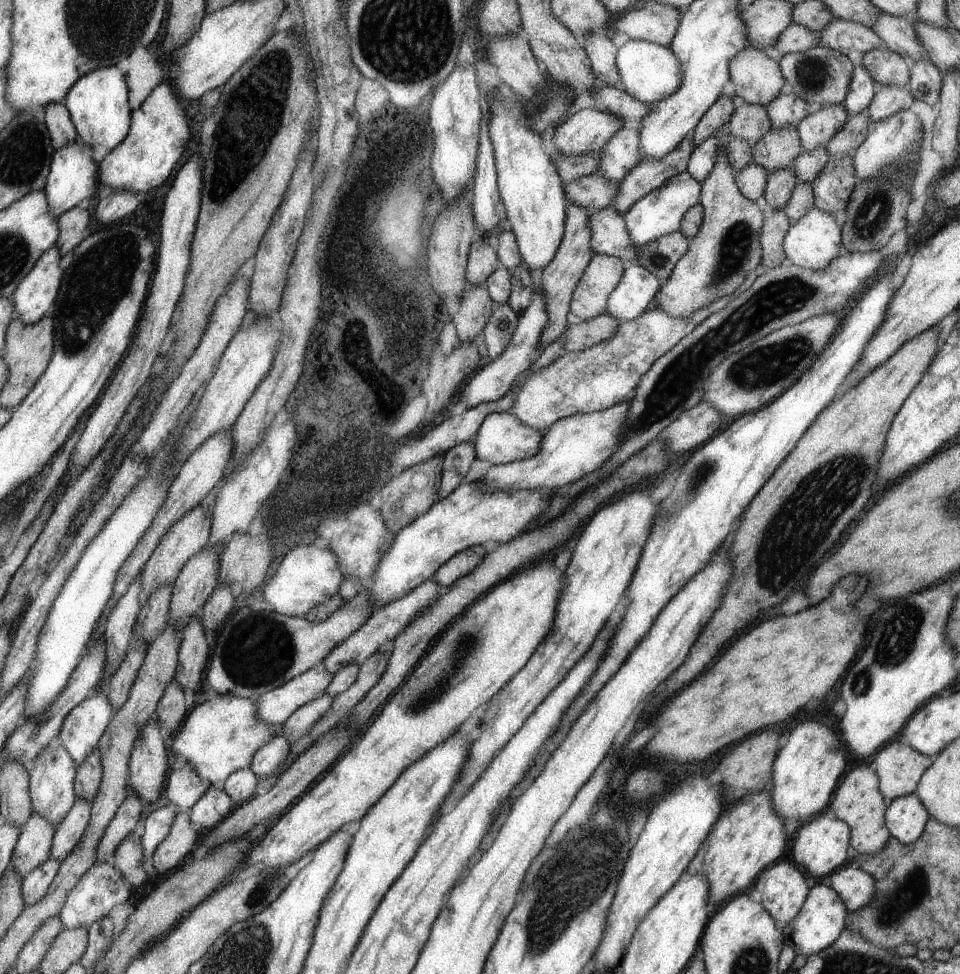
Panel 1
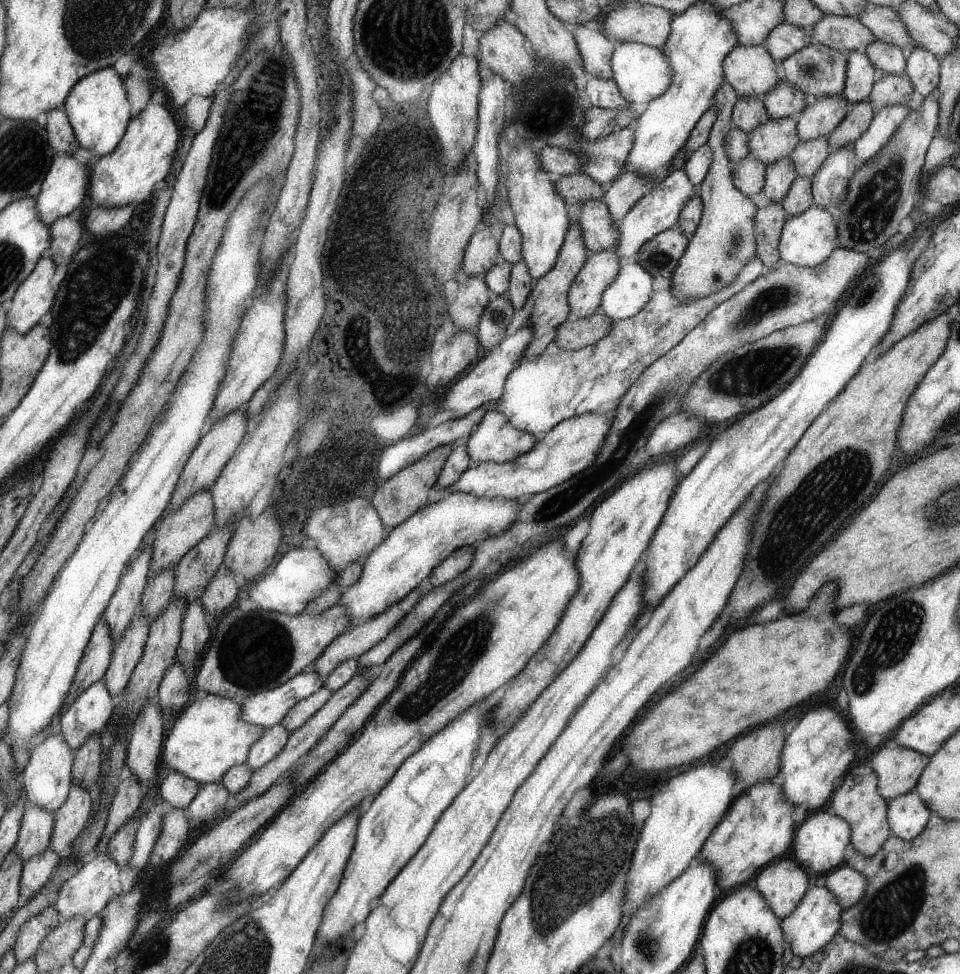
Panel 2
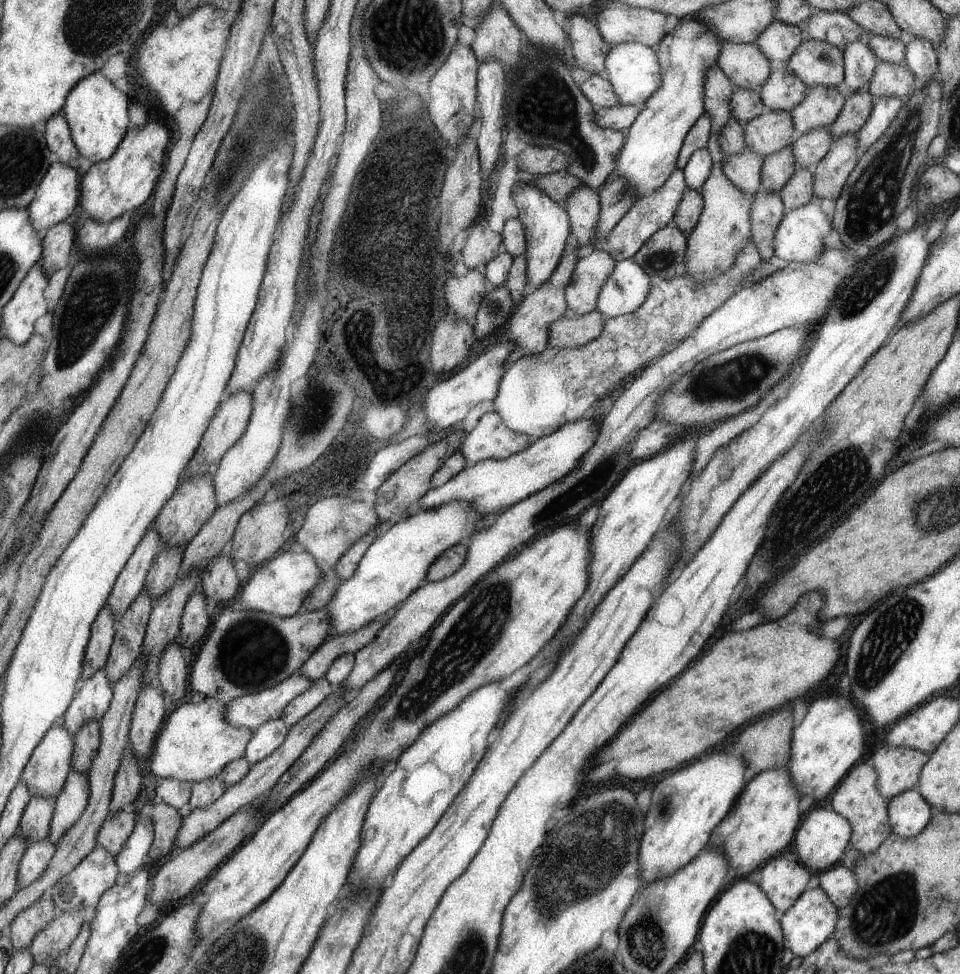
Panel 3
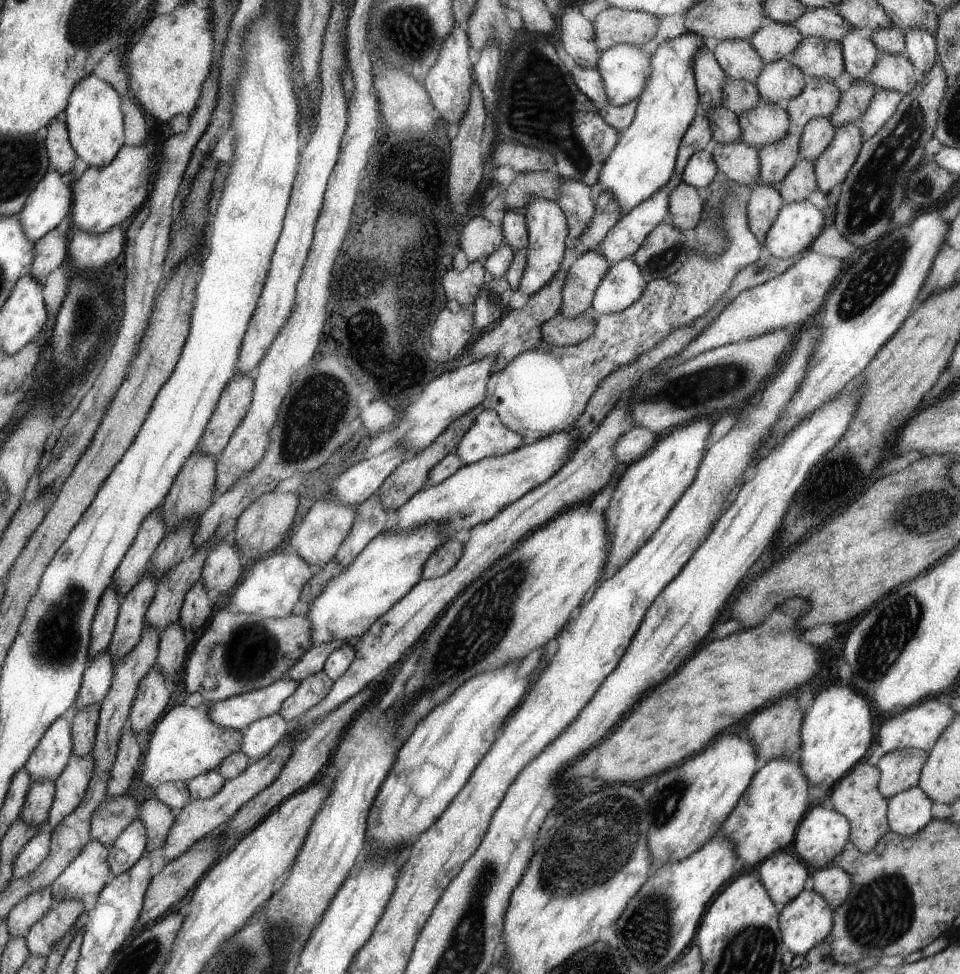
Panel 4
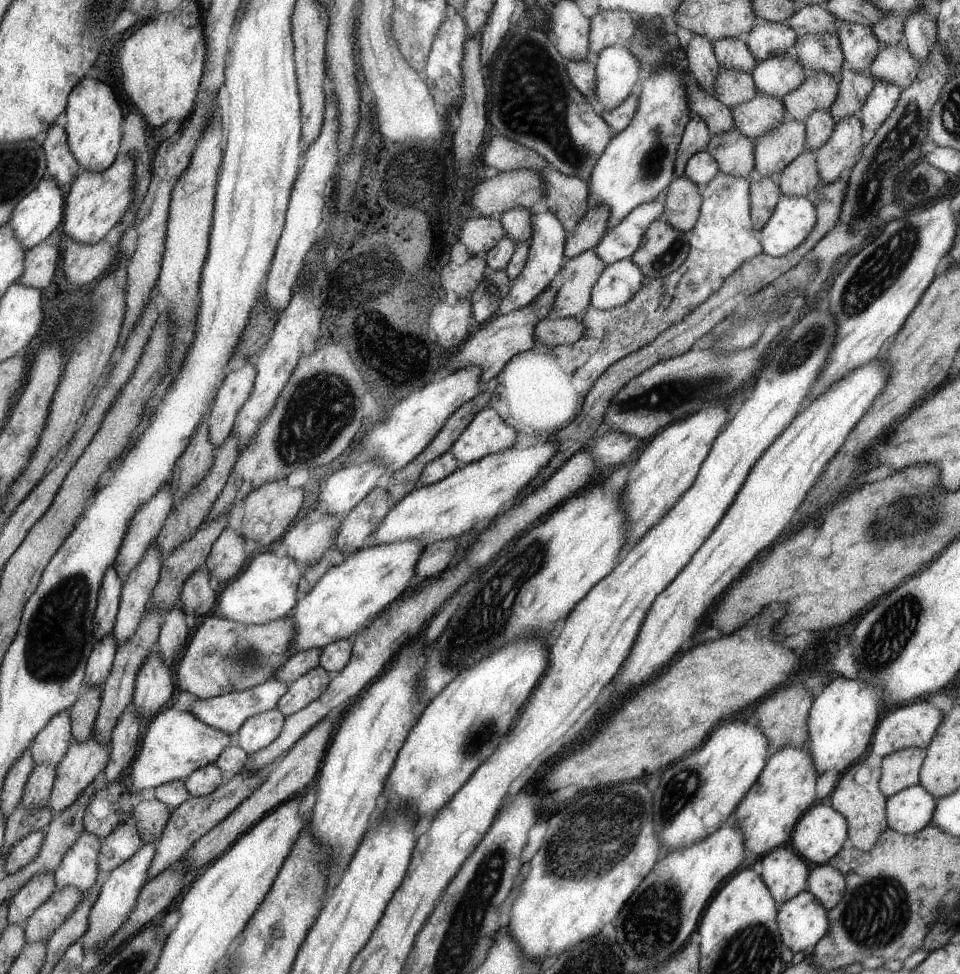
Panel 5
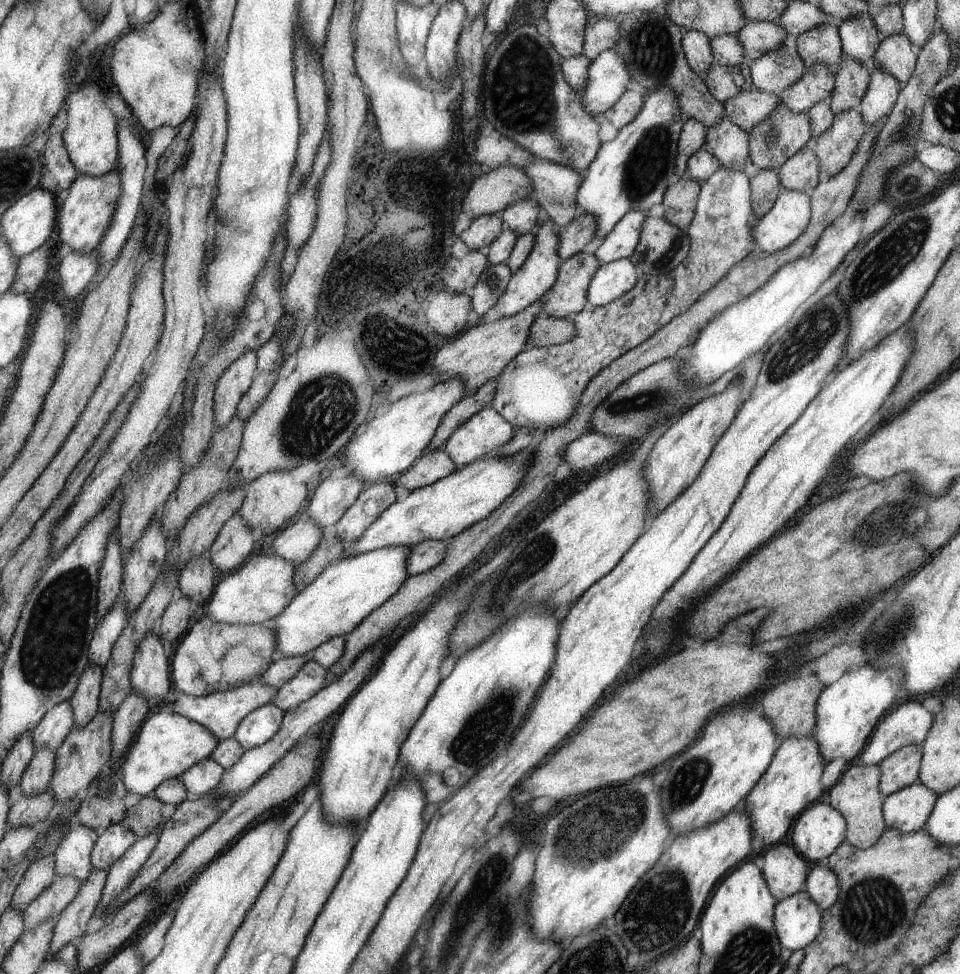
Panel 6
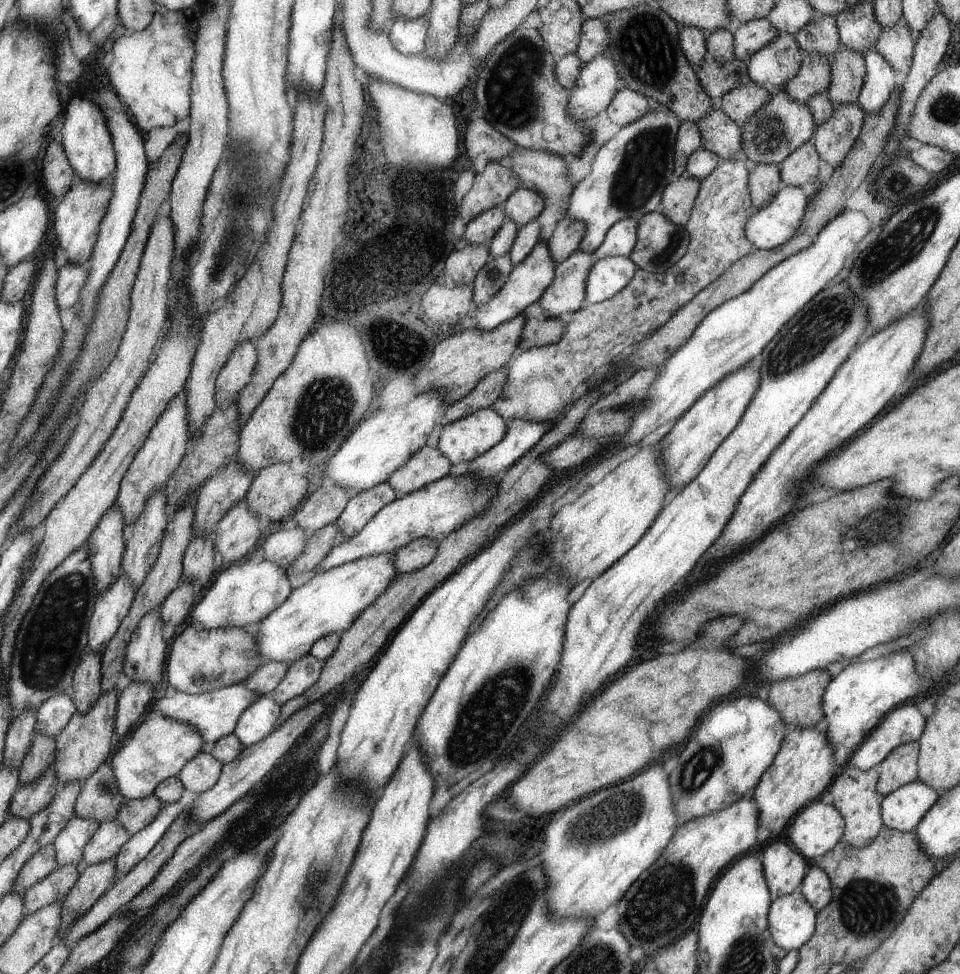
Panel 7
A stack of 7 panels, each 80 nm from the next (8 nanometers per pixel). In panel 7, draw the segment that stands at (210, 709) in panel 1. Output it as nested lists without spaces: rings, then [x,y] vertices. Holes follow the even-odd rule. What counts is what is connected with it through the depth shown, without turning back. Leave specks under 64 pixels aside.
[[[155,711],[126,740],[122,740],[122,746],[110,764],[125,800],[141,799],[154,794],[163,780],[178,777],[186,764],[200,752],[208,751],[209,747],[194,725]]]

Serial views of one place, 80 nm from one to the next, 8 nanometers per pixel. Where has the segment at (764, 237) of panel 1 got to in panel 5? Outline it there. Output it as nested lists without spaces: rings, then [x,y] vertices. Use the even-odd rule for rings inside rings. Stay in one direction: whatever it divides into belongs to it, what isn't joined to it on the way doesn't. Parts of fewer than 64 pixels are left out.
[[[762,177],[760,181],[750,182],[751,221],[756,231],[760,232],[767,225],[781,197],[776,178]]]

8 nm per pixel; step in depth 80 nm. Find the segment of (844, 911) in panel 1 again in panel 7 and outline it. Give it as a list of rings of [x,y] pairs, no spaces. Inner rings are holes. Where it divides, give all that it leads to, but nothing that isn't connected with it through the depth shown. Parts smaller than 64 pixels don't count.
[[[800,890],[777,898],[769,909],[769,928],[780,948],[796,951],[816,932],[818,911]]]

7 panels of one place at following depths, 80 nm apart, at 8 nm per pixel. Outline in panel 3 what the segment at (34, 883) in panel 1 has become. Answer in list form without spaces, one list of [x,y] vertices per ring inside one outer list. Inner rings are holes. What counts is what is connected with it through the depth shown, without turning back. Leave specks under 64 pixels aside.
[[[47,838],[42,843],[30,845],[19,862],[17,888],[30,887],[35,880],[44,875],[56,854],[57,848],[54,842]]]

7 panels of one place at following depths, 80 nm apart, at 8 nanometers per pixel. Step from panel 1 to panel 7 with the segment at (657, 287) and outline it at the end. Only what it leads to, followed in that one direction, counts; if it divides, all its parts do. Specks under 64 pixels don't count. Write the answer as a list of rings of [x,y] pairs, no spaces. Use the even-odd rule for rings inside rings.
[[[608,257],[595,261],[587,280],[586,303],[600,304],[626,288],[638,270],[628,257]]]

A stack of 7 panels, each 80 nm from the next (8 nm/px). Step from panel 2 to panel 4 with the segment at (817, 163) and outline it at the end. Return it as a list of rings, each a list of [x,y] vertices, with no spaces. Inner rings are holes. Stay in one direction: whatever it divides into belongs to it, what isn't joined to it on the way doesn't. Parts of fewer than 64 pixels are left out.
[[[816,117],[803,128],[800,140],[799,159],[815,162],[828,148],[836,132],[835,126],[830,119]]]

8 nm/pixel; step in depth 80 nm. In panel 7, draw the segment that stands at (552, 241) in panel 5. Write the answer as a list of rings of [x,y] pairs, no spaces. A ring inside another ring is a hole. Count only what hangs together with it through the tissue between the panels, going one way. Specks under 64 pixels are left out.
[[[540,239],[531,254],[522,263],[514,266],[510,278],[503,288],[496,293],[496,296],[493,296],[492,300],[485,305],[477,306],[474,312],[476,327],[483,331],[492,330],[499,324],[507,323],[515,316],[522,314],[530,304],[542,298],[543,292],[555,280],[556,264],[554,264],[554,261],[547,242]]]

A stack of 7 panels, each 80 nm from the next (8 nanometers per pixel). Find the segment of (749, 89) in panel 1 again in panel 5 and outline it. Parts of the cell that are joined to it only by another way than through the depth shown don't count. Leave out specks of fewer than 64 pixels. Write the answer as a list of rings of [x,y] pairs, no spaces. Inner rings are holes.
[[[726,37],[715,43],[715,56],[724,69],[751,74],[758,64],[743,37]]]

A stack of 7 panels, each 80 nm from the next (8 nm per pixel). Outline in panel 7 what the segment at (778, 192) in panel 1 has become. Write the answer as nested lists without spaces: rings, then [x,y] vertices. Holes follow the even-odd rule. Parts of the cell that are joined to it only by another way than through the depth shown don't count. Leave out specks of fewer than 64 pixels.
[[[783,90],[782,93],[771,95],[769,104],[749,118],[741,128],[742,150],[737,156],[746,156],[756,164],[768,163],[778,166],[799,146],[812,141],[816,129],[814,114],[810,109],[792,101],[788,92]]]

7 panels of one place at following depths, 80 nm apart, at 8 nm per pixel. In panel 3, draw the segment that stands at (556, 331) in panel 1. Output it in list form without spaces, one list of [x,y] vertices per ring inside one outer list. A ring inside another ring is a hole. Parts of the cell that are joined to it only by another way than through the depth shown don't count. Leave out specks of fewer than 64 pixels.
[[[576,243],[567,246],[567,250],[563,252],[563,256],[559,260],[559,266],[556,267],[551,278],[543,285],[540,285],[539,288],[536,288],[534,292],[525,296],[522,302],[515,307],[514,314],[512,314],[508,324],[498,331],[503,339],[515,342],[515,350],[512,352],[512,356],[508,358],[508,364],[519,358],[534,357],[541,353],[550,344],[549,329],[551,324],[555,320],[562,319],[565,314],[569,314],[566,288],[574,278],[575,268],[580,260],[578,258],[579,248],[580,246]]]

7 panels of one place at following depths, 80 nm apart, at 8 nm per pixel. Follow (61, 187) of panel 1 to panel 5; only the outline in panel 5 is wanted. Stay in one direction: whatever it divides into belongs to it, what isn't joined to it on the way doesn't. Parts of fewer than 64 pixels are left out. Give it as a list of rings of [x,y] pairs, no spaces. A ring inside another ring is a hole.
[[[44,178],[15,208],[10,223],[23,247],[28,250],[48,238],[65,218],[64,192],[56,180]]]

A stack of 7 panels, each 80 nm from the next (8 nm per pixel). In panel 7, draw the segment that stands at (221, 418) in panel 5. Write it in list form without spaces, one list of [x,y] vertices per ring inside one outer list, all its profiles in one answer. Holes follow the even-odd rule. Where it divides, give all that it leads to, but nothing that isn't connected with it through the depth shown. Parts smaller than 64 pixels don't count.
[[[252,341],[240,343],[235,348],[215,383],[215,403],[218,409],[226,409],[236,402],[242,389],[253,379],[259,359],[258,348]]]

